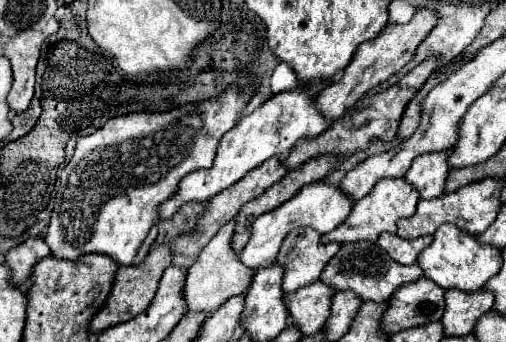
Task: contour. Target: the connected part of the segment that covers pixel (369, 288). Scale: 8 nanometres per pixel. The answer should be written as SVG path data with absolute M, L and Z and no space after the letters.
M347 242L341 246L335 258L331 258L329 266L321 274L321 280L333 286L335 290L353 290L355 294L361 296L363 302L367 300L385 302L391 298L391 294L399 286L407 282L415 282L421 276L423 276L423 270L419 268L419 264L403 266L395 262L387 252L383 252L375 242Z

